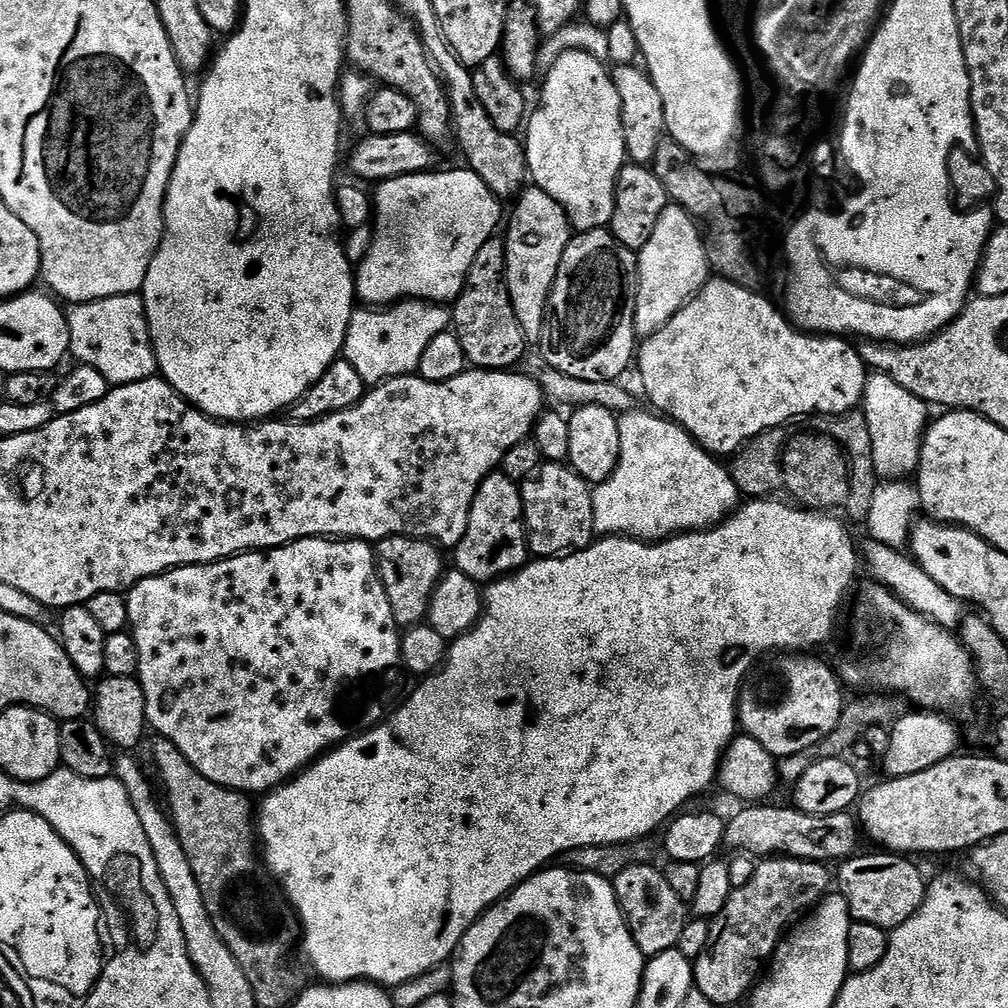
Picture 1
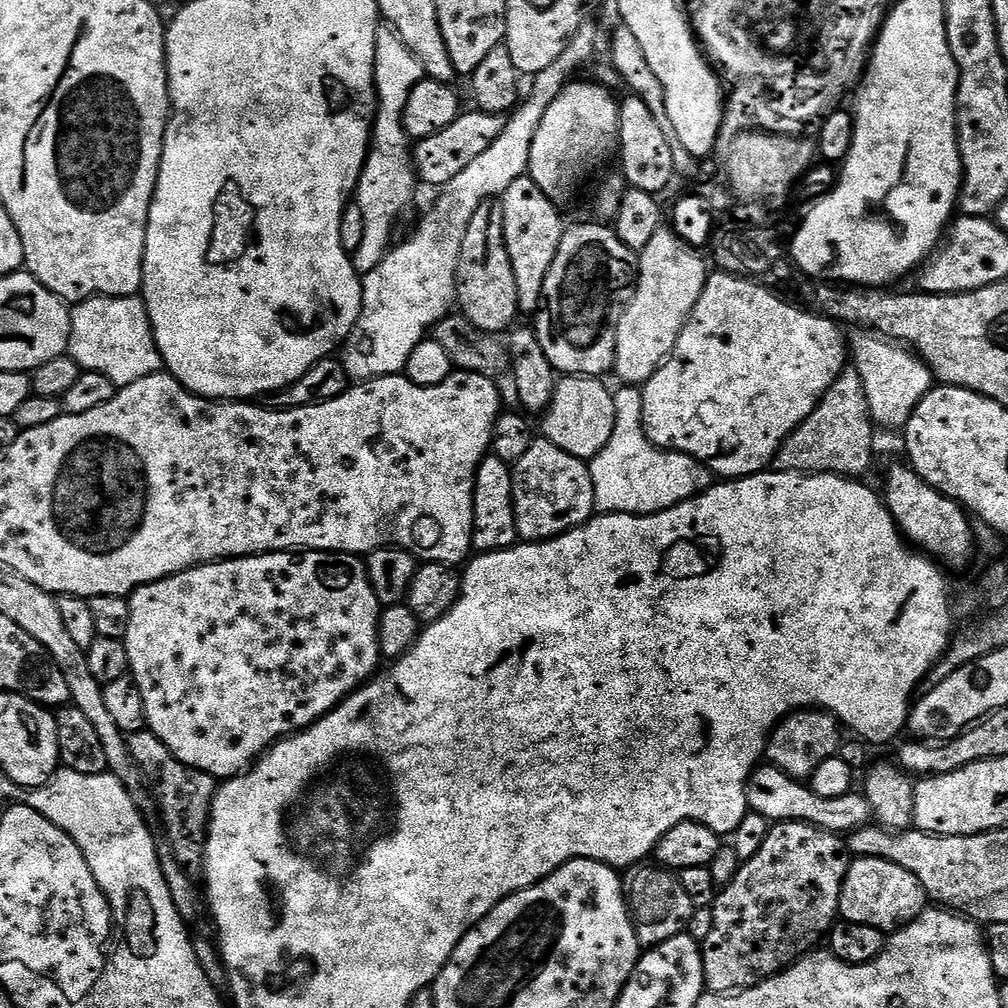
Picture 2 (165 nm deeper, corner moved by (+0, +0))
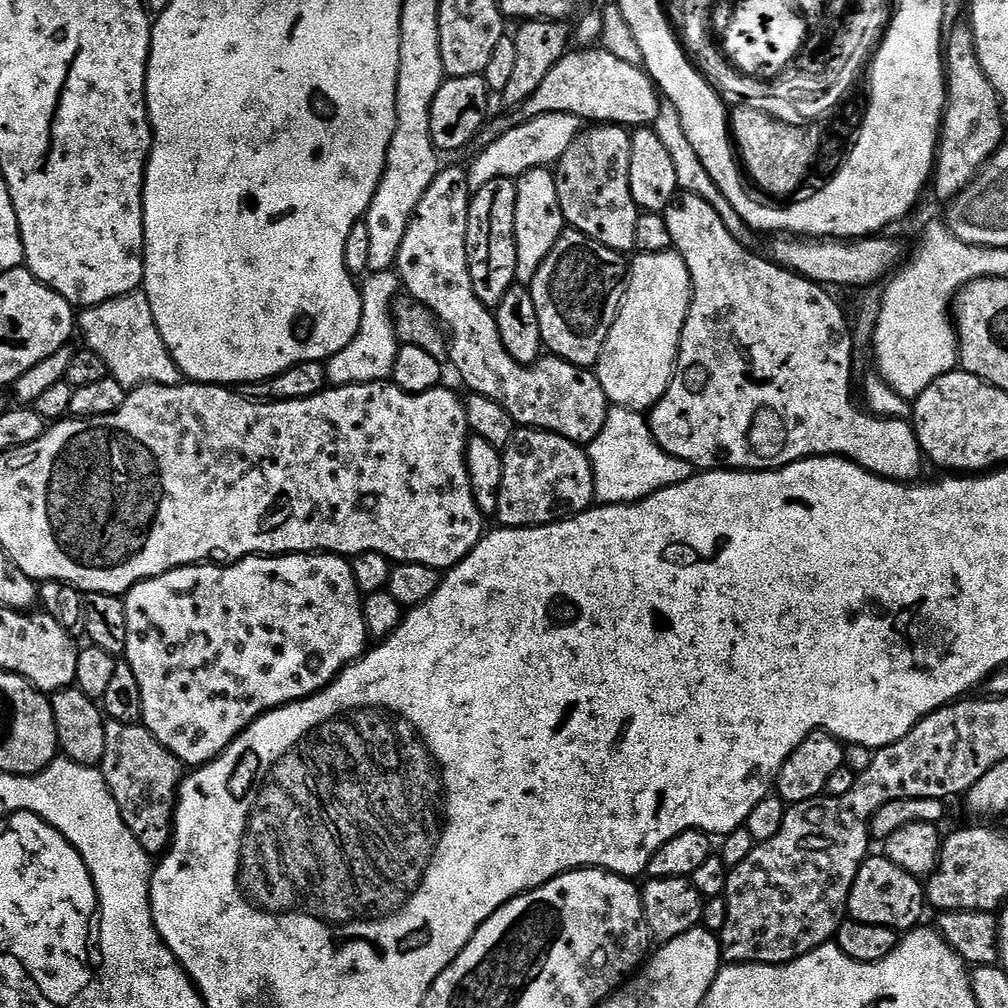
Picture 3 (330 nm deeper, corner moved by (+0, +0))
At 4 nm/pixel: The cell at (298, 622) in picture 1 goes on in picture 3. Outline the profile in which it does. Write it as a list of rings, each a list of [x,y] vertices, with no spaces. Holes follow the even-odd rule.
[[[285,554],[283,556],[246,556],[242,560],[225,563],[225,568],[215,568],[215,563],[201,562],[199,564],[189,564],[186,568],[175,568],[161,576],[155,576],[149,580],[142,580],[133,586],[123,597],[126,606],[126,650],[124,656],[126,662],[130,666],[130,670],[134,670],[134,675],[138,677],[138,687],[142,689],[142,710],[144,711],[144,719],[142,721],[144,727],[150,730],[150,734],[154,734],[154,738],[158,738],[158,742],[162,742],[162,746],[166,746],[166,750],[170,750],[180,763],[185,766],[199,766],[201,764],[209,764],[215,756],[221,756],[230,746],[230,742],[234,742],[234,738],[240,735],[249,724],[254,723],[259,716],[266,712],[271,712],[273,708],[281,708],[284,704],[292,704],[296,700],[305,700],[308,696],[313,696],[316,692],[320,692],[326,685],[332,683],[348,665],[360,659],[364,655],[370,644],[370,637],[366,630],[366,622],[364,621],[364,602],[360,587],[354,582],[354,574],[352,573],[352,565],[343,556],[333,556],[331,554]]]

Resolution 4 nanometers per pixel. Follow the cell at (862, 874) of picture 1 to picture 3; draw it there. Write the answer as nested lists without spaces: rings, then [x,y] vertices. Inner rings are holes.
[[[882,854],[869,855],[863,866],[854,878],[854,886],[848,895],[847,915],[858,922],[866,922],[870,926],[886,926],[894,929],[898,934],[903,934],[919,925],[926,909],[926,888],[917,877],[906,874],[894,862],[890,862]]]

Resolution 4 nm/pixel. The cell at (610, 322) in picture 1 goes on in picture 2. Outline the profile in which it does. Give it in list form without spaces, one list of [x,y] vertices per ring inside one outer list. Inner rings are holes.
[[[600,222],[595,223],[576,224],[573,228],[571,225],[565,231],[558,246],[558,254],[554,254],[554,266],[550,266],[550,274],[546,274],[540,311],[534,316],[538,342],[542,342],[542,350],[546,350],[546,358],[550,358],[550,366],[554,366],[557,373],[564,376],[604,378],[607,377],[607,372],[609,375],[615,369],[618,322],[636,293],[637,253],[629,250],[611,227]]]

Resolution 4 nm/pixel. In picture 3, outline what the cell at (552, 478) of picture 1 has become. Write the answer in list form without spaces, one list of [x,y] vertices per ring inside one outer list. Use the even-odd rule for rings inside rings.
[[[517,427],[516,433],[510,438],[510,442],[502,450],[504,465],[502,466],[502,486],[498,490],[498,506],[496,507],[495,519],[506,528],[541,528],[547,524],[557,524],[560,520],[570,520],[573,516],[580,516],[593,507],[596,500],[596,487],[594,486],[594,474],[592,463],[587,451],[581,445],[570,442],[553,432],[544,432],[541,428]]]

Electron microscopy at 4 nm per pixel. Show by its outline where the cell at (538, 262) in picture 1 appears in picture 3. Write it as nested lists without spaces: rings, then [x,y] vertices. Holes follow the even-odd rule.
[[[551,167],[532,168],[516,180],[516,205],[514,206],[514,238],[518,250],[516,283],[531,285],[542,262],[554,250],[554,242],[566,231],[562,202],[558,202],[556,173]]]

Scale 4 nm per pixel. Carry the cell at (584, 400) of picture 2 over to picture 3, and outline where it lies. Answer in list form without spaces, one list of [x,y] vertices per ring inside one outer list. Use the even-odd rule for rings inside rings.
[[[441,167],[434,182],[430,182],[430,190],[422,194],[422,202],[418,202],[410,226],[406,230],[406,238],[402,238],[402,246],[398,250],[394,268],[403,291],[411,299],[425,304],[440,319],[448,337],[448,360],[456,367],[457,374],[464,379],[469,393],[494,398],[494,402],[498,402],[502,410],[510,410],[517,425],[541,428],[544,432],[553,432],[570,442],[587,446],[594,438],[598,438],[598,434],[602,434],[602,426],[606,426],[610,407],[606,390],[602,390],[602,382],[598,382],[593,369],[579,368],[558,356],[548,354],[536,363],[527,365],[514,362],[514,358],[506,354],[506,346],[502,346],[493,309],[487,308],[478,298],[478,294],[474,294],[474,282],[470,282],[466,250],[469,199],[467,171],[463,167]]]

